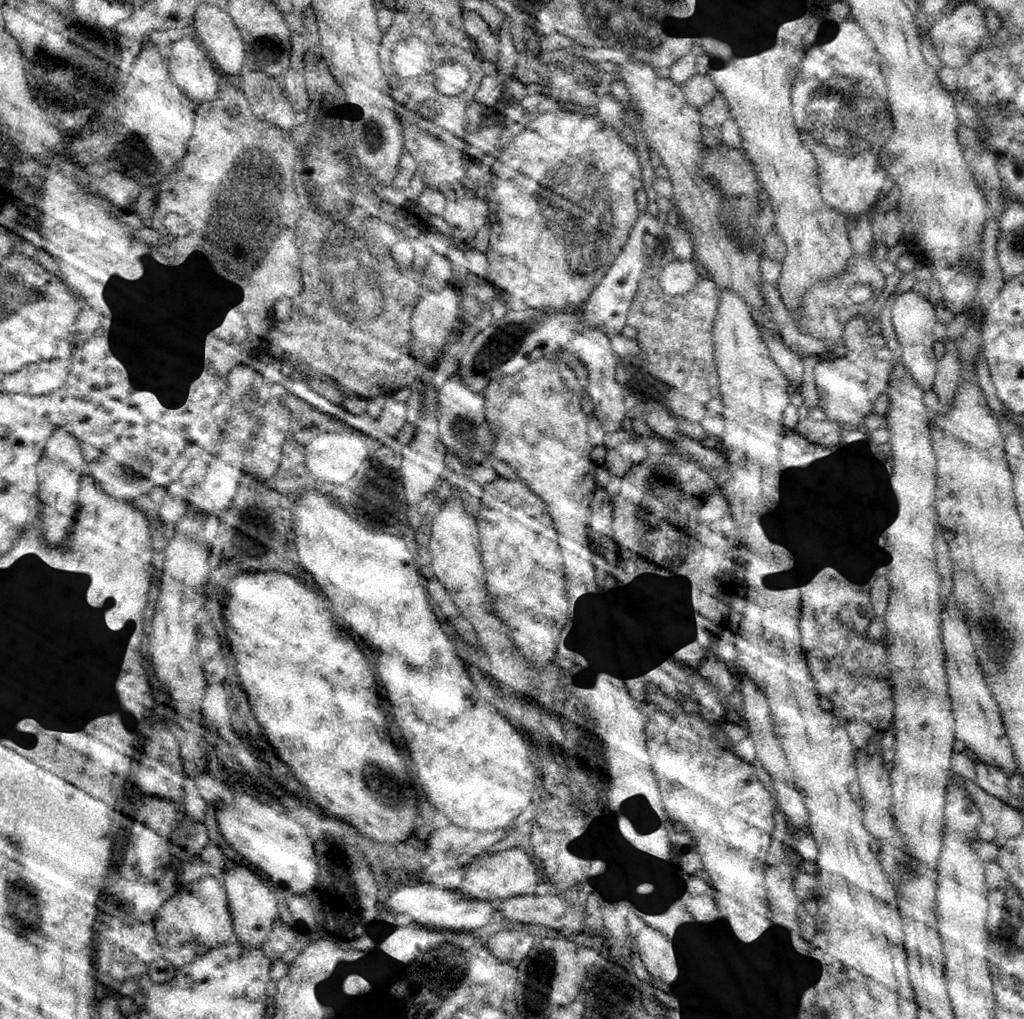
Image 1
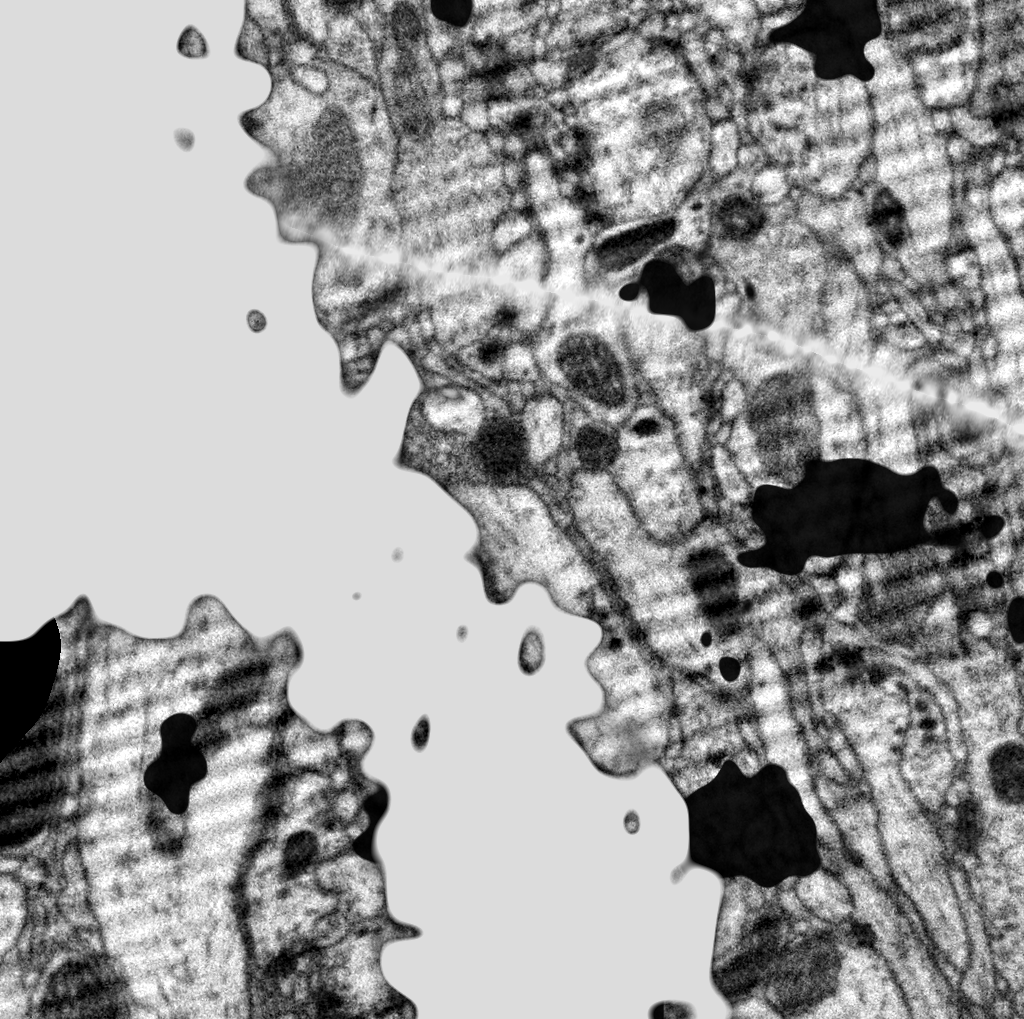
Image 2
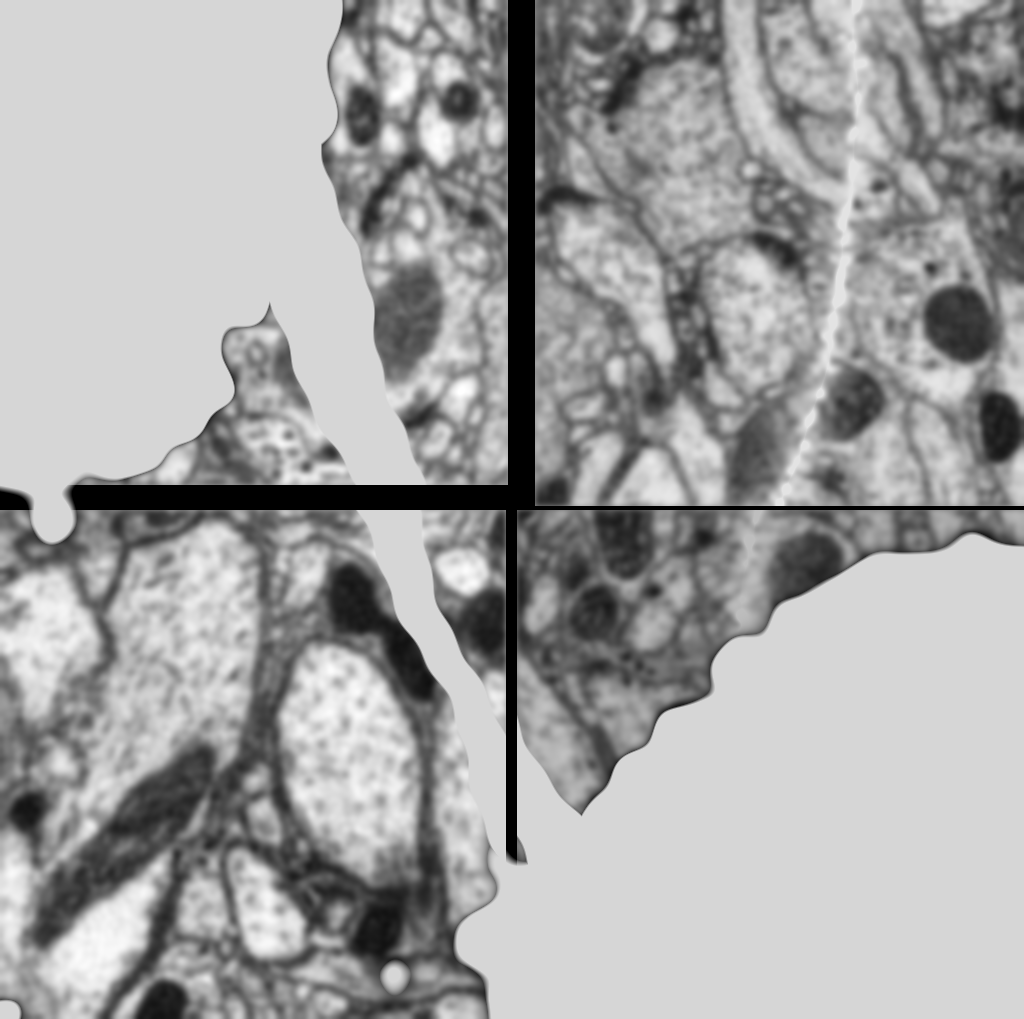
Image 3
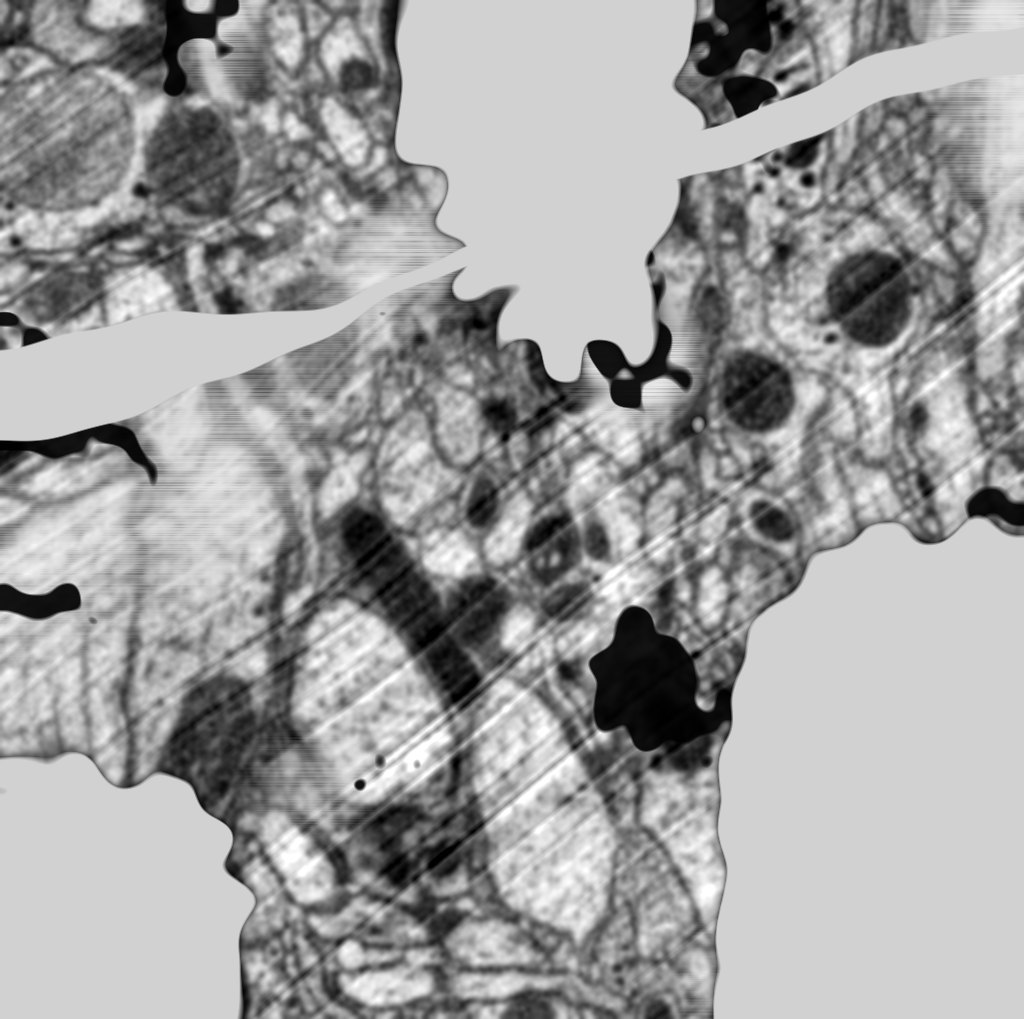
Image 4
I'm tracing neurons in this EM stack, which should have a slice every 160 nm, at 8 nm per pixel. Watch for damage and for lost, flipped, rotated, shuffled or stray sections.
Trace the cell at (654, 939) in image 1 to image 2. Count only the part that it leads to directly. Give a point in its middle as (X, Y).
(823, 893)

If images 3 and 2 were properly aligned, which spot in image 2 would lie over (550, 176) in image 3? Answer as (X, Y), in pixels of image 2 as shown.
(420, 23)

